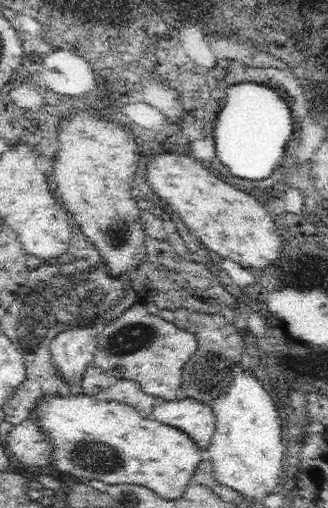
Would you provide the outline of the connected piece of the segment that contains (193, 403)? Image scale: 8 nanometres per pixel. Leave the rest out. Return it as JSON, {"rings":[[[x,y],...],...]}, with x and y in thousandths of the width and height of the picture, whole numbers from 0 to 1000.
{"rings":[[[567,783],[497,791],[463,807],[457,823],[564,846],[625,894],[659,844],[659,819],[643,797],[625,797],[591,783]]]}

